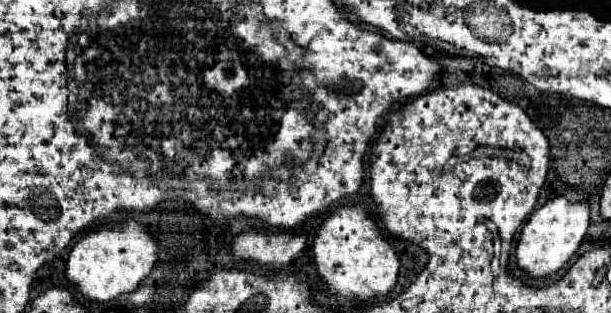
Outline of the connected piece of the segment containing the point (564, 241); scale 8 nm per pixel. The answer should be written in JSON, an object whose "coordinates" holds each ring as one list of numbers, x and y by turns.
{"coordinates":[[567,192,563,196,549,200,545,206,541,206,531,214,531,218,521,230,521,236,515,248,517,266,529,278,545,278,559,272,581,246,581,240,587,228,589,228,587,196,579,192]]}

